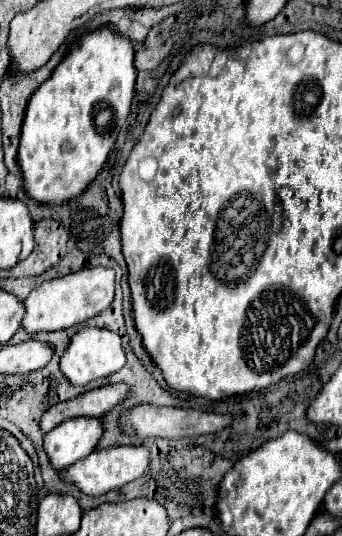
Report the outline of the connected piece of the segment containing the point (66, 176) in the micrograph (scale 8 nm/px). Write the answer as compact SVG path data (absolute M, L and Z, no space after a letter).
M97 28L69 50L53 74L33 92L23 128L17 162L27 194L43 204L61 204L87 188L105 164L135 92L133 44L129 38Z

